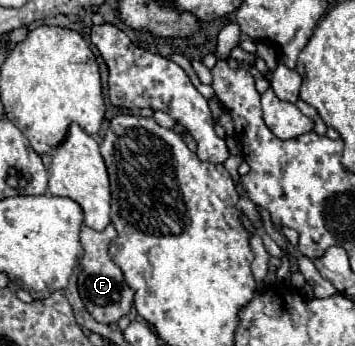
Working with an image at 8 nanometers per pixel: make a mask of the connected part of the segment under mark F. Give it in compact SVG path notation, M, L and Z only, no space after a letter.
M109 224L105 230L97 232L89 226L81 228L81 244L83 244L83 258L81 258L81 270L79 270L79 294L89 310L89 314L103 324L113 324L121 316L129 314L133 306L133 290L127 286L121 268L109 258L109 244L115 240L117 232L113 224Z

